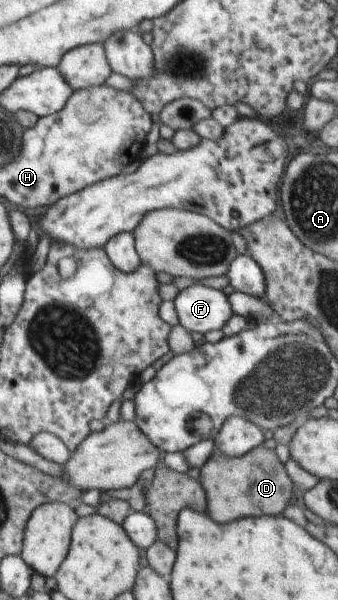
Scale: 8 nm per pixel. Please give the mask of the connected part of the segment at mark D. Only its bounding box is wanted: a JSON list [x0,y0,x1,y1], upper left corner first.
[199,446,300,524]

